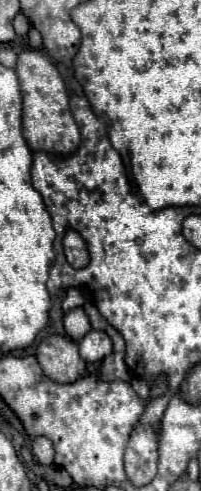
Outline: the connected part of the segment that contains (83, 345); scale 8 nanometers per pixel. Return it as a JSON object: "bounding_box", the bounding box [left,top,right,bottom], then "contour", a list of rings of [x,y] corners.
{"bounding_box":[80,330,112,362],"contour":[[[90,330],[82,340],[80,340],[80,356],[86,362],[98,362],[100,358],[108,356],[112,352],[112,340],[108,338],[106,332]]]}

